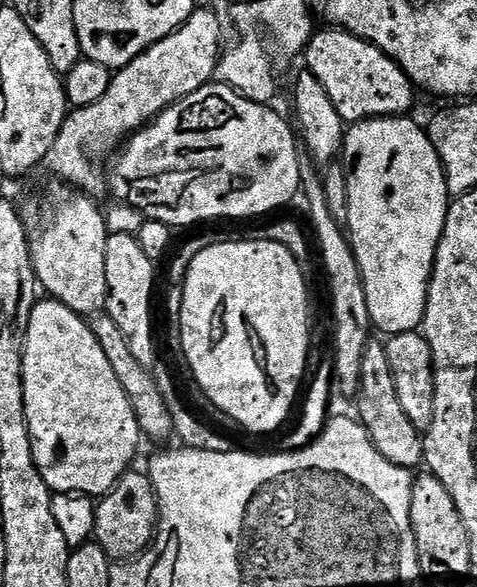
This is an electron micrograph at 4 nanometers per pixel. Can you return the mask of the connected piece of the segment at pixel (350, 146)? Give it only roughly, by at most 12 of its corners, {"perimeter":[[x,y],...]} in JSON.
{"perimeter":[[408,116],[342,147],[372,325],[424,321],[450,205]]}

